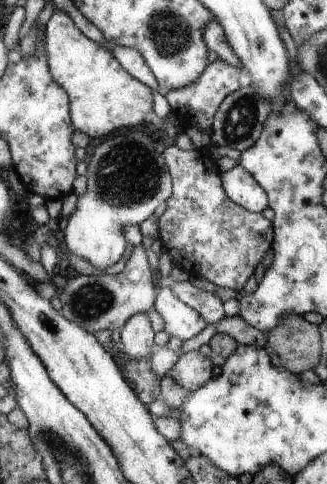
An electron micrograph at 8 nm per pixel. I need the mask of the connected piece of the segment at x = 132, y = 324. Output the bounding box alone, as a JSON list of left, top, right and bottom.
[120,312,155,360]

